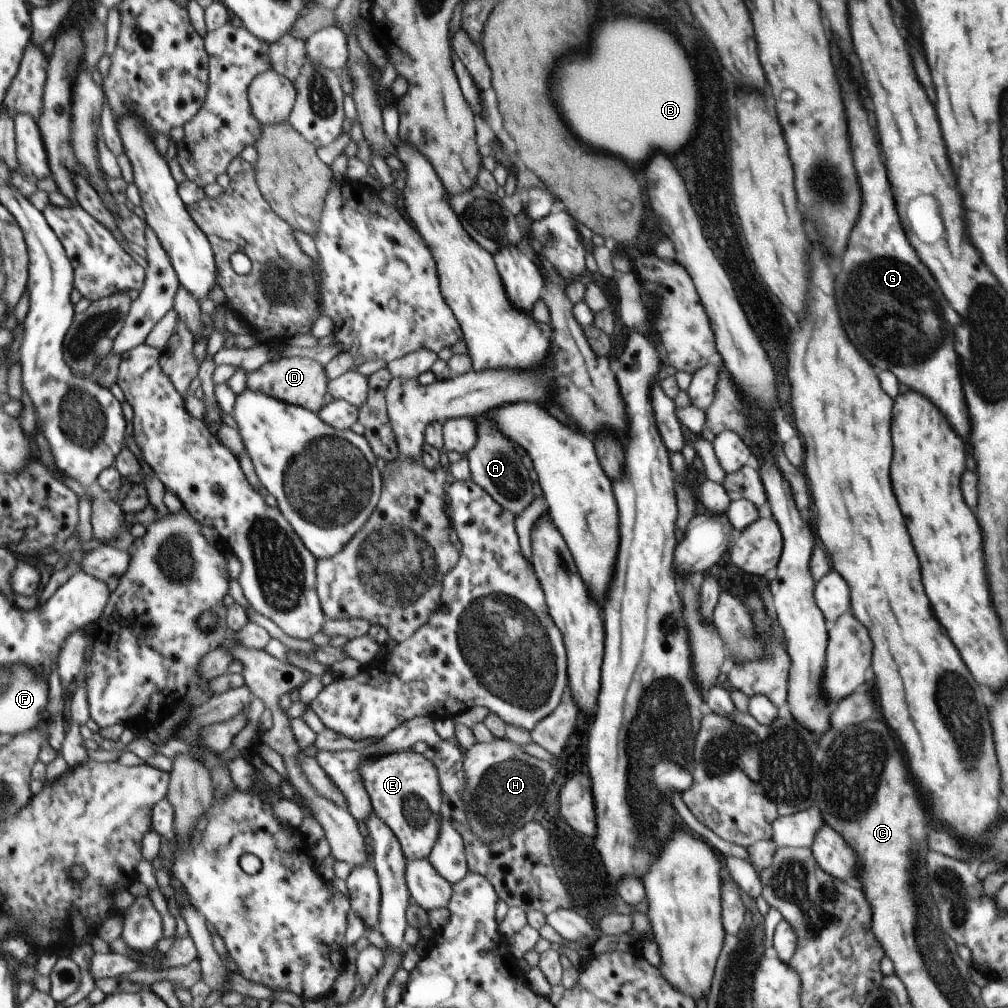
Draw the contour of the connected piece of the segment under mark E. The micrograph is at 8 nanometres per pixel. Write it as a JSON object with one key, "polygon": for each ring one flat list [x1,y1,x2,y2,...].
{"polygon":[[411,749,398,750,367,759,359,765,359,772,373,814,398,838,405,858,426,859,433,845,439,842,441,814,438,810,442,802,442,788,431,761]]}

